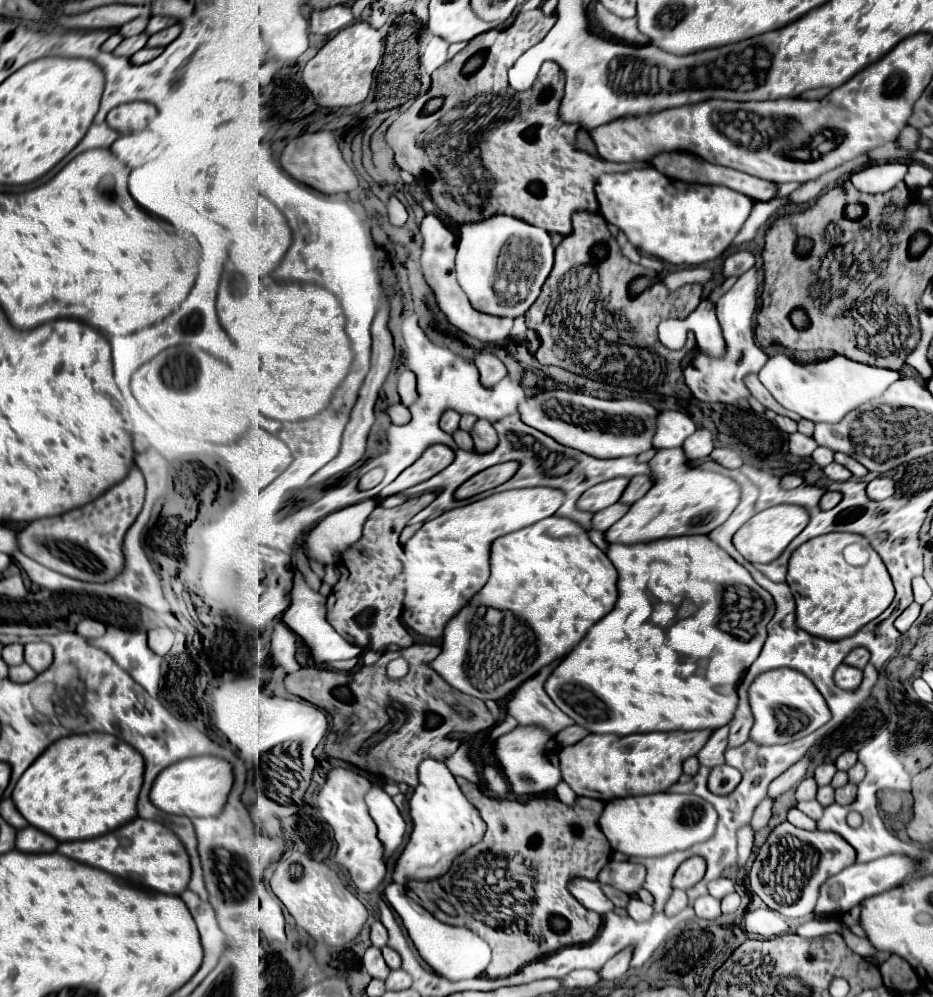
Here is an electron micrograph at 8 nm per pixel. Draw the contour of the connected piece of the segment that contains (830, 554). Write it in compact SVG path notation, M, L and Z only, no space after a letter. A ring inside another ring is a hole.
M828 533L800 545L790 557L786 583L796 599L796 625L810 635L830 641L854 635L884 613L894 599L894 585L880 555L862 535L854 533ZM850 543L860 543L868 549L870 559L866 565L854 567L846 563L842 551Z

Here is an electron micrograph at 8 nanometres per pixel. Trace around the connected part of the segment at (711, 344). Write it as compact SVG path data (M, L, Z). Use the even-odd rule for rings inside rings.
M702 301L698 309L684 323L690 331L696 333L698 349L712 353L712 355L720 355L724 351L722 331L720 331L714 307L708 301Z

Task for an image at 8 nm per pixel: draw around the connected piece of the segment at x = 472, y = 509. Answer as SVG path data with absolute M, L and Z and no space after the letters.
M512 489L488 495L426 521L404 545L404 623L424 637L440 637L446 621L450 621L462 605L486 585L490 577L488 557L492 541L554 515L562 505L562 499L564 493L558 489Z

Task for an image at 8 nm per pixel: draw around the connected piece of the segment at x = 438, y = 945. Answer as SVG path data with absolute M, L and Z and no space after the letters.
M390 883L384 891L386 901L394 907L394 911L402 917L402 923L414 943L414 947L418 949L420 957L442 977L452 979L452 981L460 981L460 979L474 979L478 975L482 975L490 963L492 951L488 947L486 941L482 941L478 935L474 935L470 929L466 927L452 927L446 925L442 921L438 921L432 913L428 913L420 903L412 901L406 895L404 885L398 883Z

